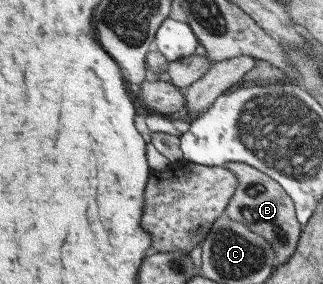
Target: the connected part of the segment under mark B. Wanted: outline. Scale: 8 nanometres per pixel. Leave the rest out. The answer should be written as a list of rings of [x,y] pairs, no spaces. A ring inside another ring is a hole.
[[[230,162],[225,166],[238,177],[238,186],[226,206],[225,217],[245,225],[247,229],[267,239],[274,249],[276,264],[283,264],[293,254],[302,232],[290,196],[270,175],[263,174],[255,167],[240,162]]]

